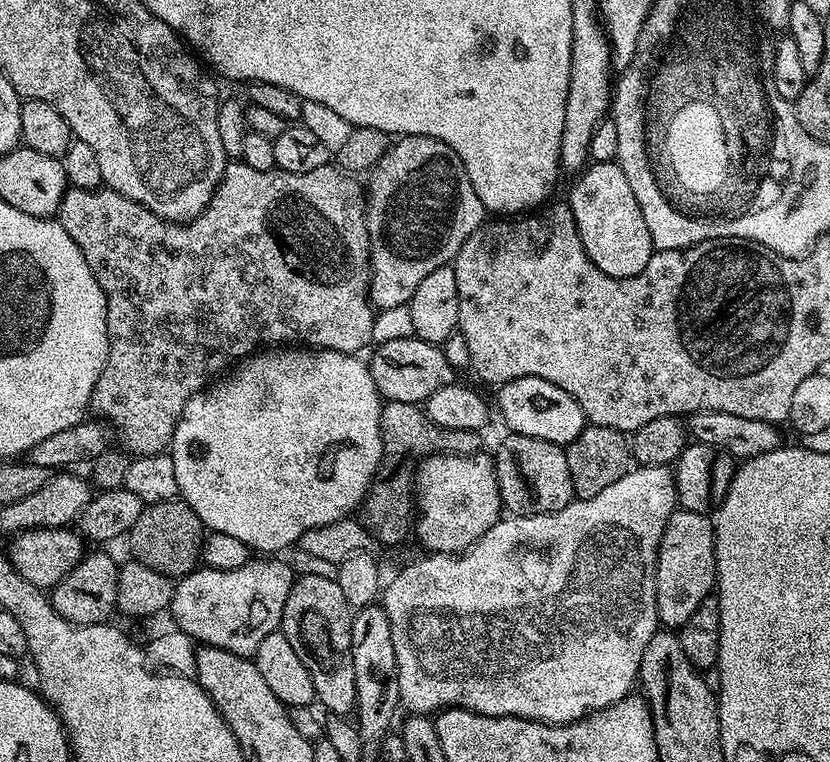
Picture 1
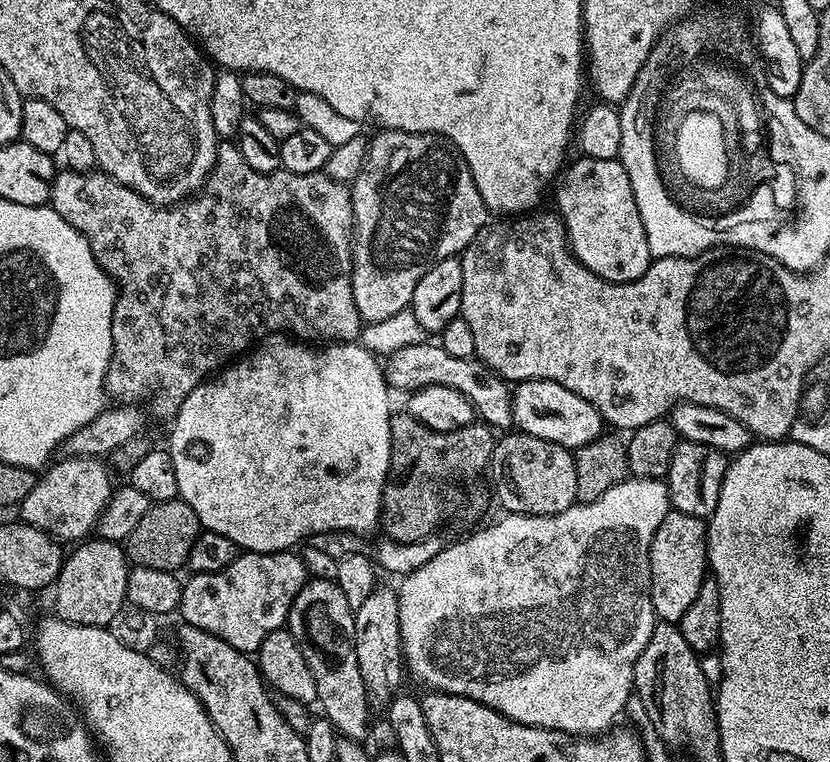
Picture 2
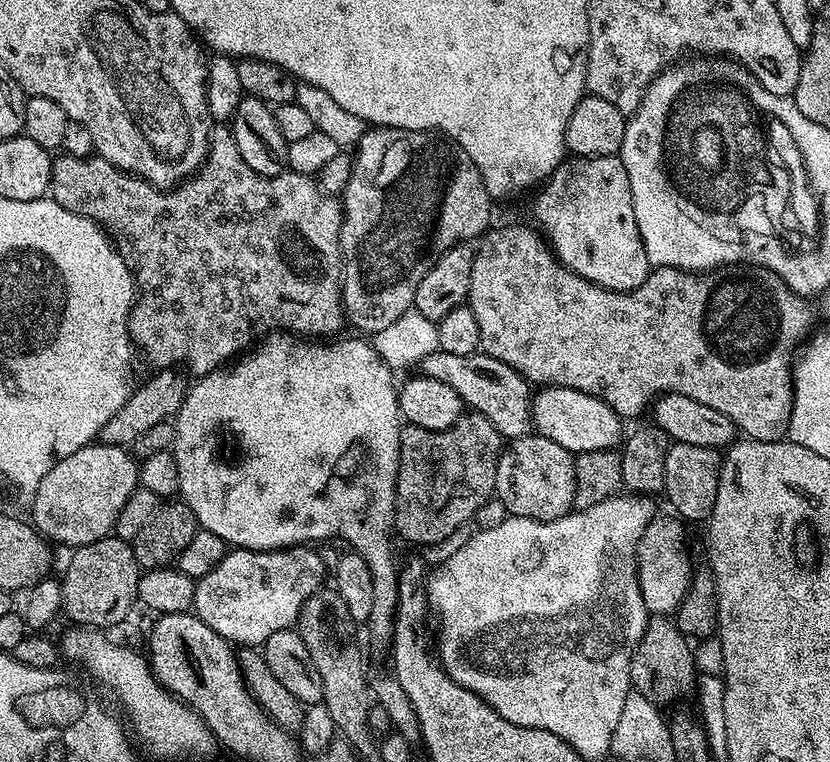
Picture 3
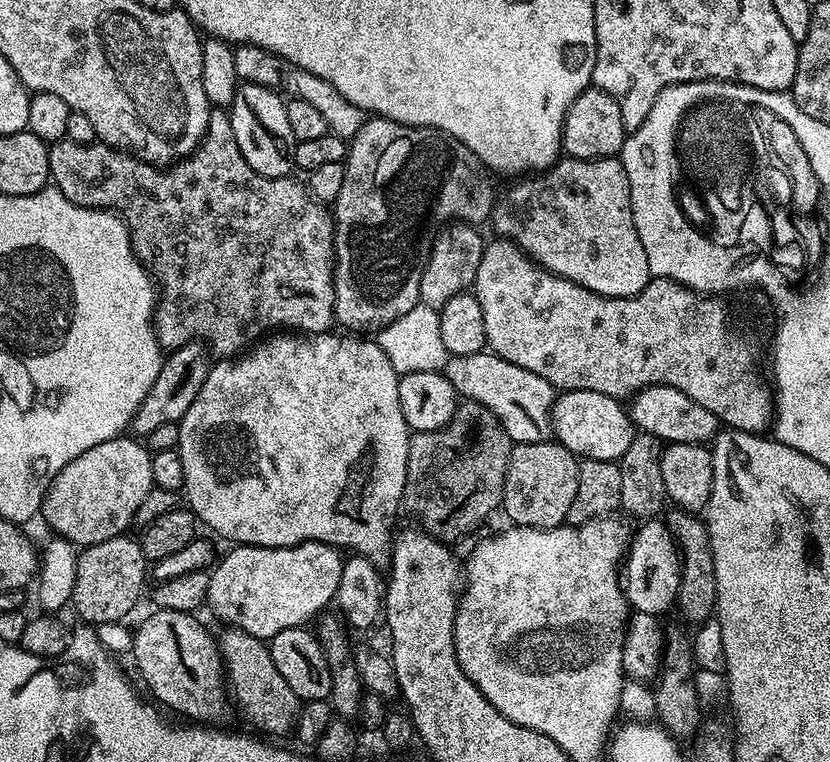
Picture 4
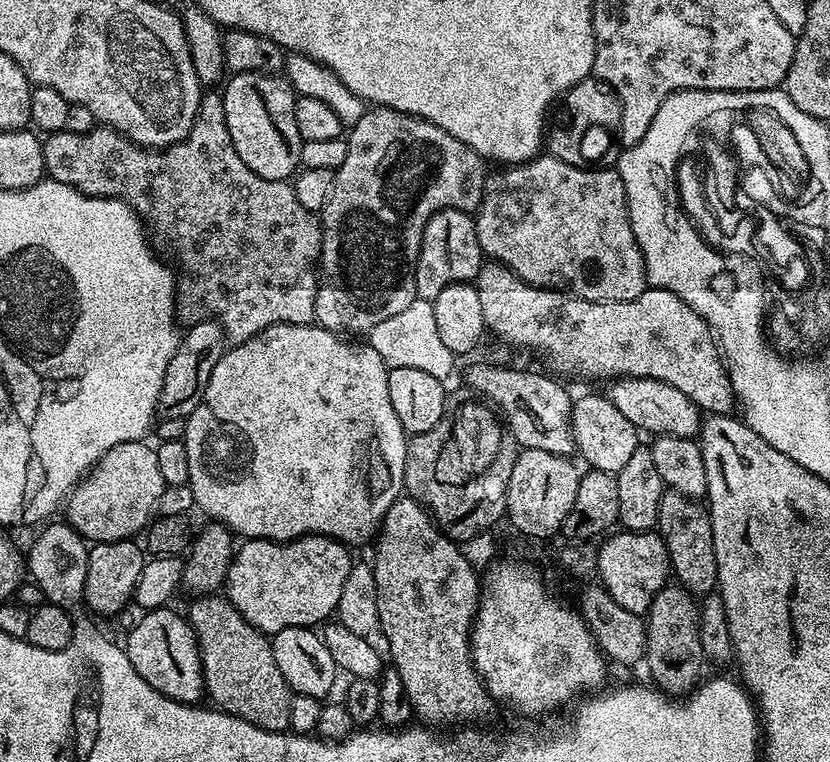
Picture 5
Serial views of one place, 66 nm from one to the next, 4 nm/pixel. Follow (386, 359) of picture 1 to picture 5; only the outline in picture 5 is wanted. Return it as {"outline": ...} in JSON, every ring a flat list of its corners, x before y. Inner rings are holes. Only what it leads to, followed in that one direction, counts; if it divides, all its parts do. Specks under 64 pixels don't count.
{"outline":[[472,364,464,380,476,391,473,393,477,397,499,409,520,448,550,450,550,454,566,457,577,451,576,440,572,437,574,396,554,377,527,372,524,368,503,368,500,364]]}

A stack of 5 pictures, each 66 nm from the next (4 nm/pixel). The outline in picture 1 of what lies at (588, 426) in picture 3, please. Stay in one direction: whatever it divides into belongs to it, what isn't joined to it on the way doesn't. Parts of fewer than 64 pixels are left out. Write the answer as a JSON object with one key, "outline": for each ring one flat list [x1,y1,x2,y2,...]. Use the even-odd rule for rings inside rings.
{"outline":[[533,376,514,378,499,385,495,392,500,416,509,424,512,432,566,446,574,442,574,438,578,438,578,434,582,434,586,426,582,406,578,406,578,402,574,402,574,398,566,394,566,390,554,386,554,382,546,382]]}

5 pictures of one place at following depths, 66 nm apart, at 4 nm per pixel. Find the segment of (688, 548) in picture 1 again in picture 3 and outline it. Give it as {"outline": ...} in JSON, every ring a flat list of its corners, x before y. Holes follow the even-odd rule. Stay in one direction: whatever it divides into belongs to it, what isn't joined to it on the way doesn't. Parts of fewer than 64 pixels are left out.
{"outline":[[671,519,665,524,649,524,647,532,640,539,640,550,636,554,640,597,649,613,657,616,675,613,690,586,694,571,694,563,688,557,688,548,684,545,685,525,679,519]]}

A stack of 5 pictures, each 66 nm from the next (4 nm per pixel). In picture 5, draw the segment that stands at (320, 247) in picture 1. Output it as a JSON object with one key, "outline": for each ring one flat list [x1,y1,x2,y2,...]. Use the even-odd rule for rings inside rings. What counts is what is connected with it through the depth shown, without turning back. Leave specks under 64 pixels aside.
{"outline":[[208,90,201,95,198,114,194,118,194,126,190,126,190,134,186,134,184,140,171,144,168,148,159,150,141,148,139,144,132,143,127,136,120,135,113,128,103,126,91,128,82,134,54,132,43,141,43,146,44,170,51,179,69,184,74,190,87,196,115,196,117,200,126,201,153,233,156,231,158,235,165,236,172,243,172,248,176,251,176,260,180,263,176,282,176,314,181,325,191,326,203,320,214,320,224,329,225,337,232,344,241,344,275,324,311,324,315,321,318,272,314,265,320,255,320,221,313,213,306,210,306,206,298,202,291,183,262,178,254,174,254,170,250,170,250,166,246,166,242,158,238,158,238,150,234,150,234,142,226,126,224,98,219,91]]}

